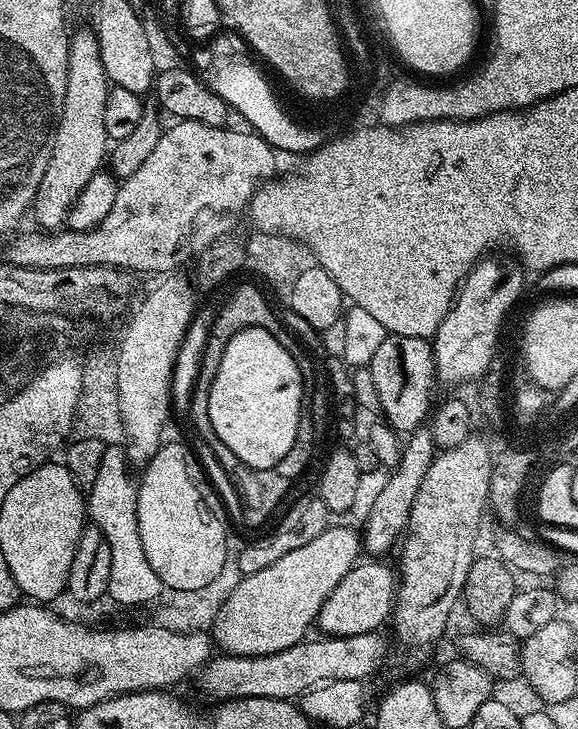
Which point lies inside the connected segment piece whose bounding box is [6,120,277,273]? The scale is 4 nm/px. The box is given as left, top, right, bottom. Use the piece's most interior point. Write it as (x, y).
(198, 180)

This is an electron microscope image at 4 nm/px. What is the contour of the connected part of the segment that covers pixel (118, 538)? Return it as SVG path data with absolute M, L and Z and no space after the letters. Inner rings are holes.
M105 447L93 489L86 494L86 516L94 527L106 534L106 542L110 545L107 599L134 608L138 604L148 604L151 600L159 601L162 585L158 574L154 574L154 566L150 566L146 558L146 550L142 550L142 534L138 534L138 484L134 479L134 472L132 476L131 470L128 469L128 464L130 465L130 460L123 447Z

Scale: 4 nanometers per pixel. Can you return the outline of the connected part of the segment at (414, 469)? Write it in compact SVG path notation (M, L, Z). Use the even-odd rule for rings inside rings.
M428 426L417 428L403 441L400 463L389 475L393 476L377 490L376 497L373 498L372 505L368 508L368 517L364 520L362 548L369 557L383 557L383 552L397 547L398 541L407 529L410 510L414 506L414 497L418 494L418 486L422 486L422 478L437 451L436 443L432 437L432 429Z

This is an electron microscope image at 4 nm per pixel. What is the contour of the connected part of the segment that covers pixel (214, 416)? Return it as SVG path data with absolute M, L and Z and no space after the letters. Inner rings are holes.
M246 328L234 334L226 343L221 365L210 386L210 422L218 438L222 438L222 442L226 442L226 446L230 446L230 450L242 458L242 462L255 468L275 468L278 462L282 462L282 458L286 458L290 446L294 446L305 394L306 387L299 366L282 343L262 328Z

